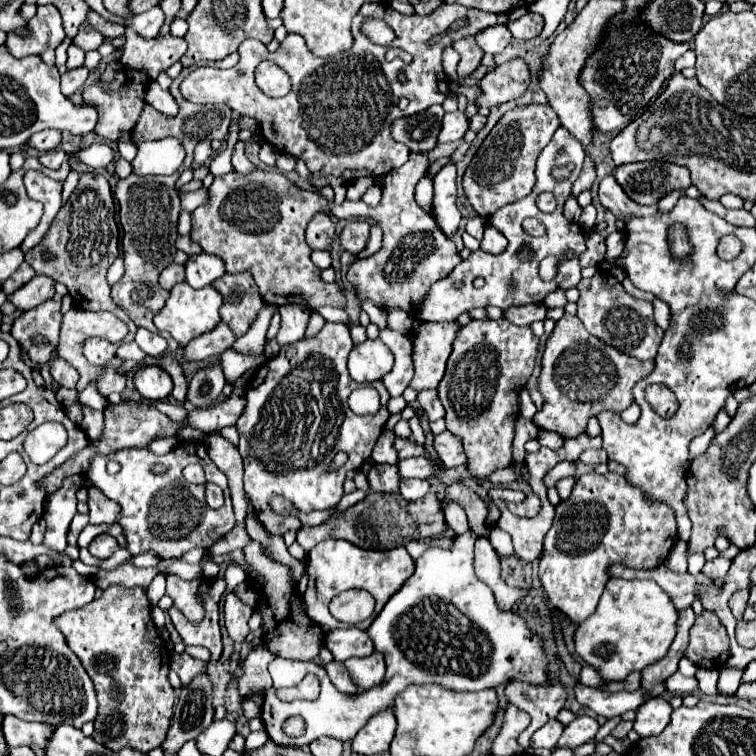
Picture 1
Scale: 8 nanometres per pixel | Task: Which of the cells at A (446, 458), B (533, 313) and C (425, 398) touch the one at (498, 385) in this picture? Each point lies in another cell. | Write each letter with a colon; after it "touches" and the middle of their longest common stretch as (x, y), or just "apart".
A: touches (461, 442)
B: touches (515, 324)
C: touches (441, 402)

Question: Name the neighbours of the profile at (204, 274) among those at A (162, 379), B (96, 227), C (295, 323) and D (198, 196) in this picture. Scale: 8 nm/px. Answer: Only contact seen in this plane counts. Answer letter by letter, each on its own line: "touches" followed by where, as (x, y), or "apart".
A: apart
B: apart
C: apart
D: apart

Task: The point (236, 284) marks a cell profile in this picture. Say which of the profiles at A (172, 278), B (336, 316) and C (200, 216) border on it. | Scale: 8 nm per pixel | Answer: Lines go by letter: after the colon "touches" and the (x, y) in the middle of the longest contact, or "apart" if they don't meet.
A: apart
B: apart
C: touches (253, 282)

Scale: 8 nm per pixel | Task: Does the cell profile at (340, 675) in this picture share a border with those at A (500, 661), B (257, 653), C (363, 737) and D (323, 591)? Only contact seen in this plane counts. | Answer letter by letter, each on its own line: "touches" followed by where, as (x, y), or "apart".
A: touches (335, 686)
B: apart
C: apart
D: apart

